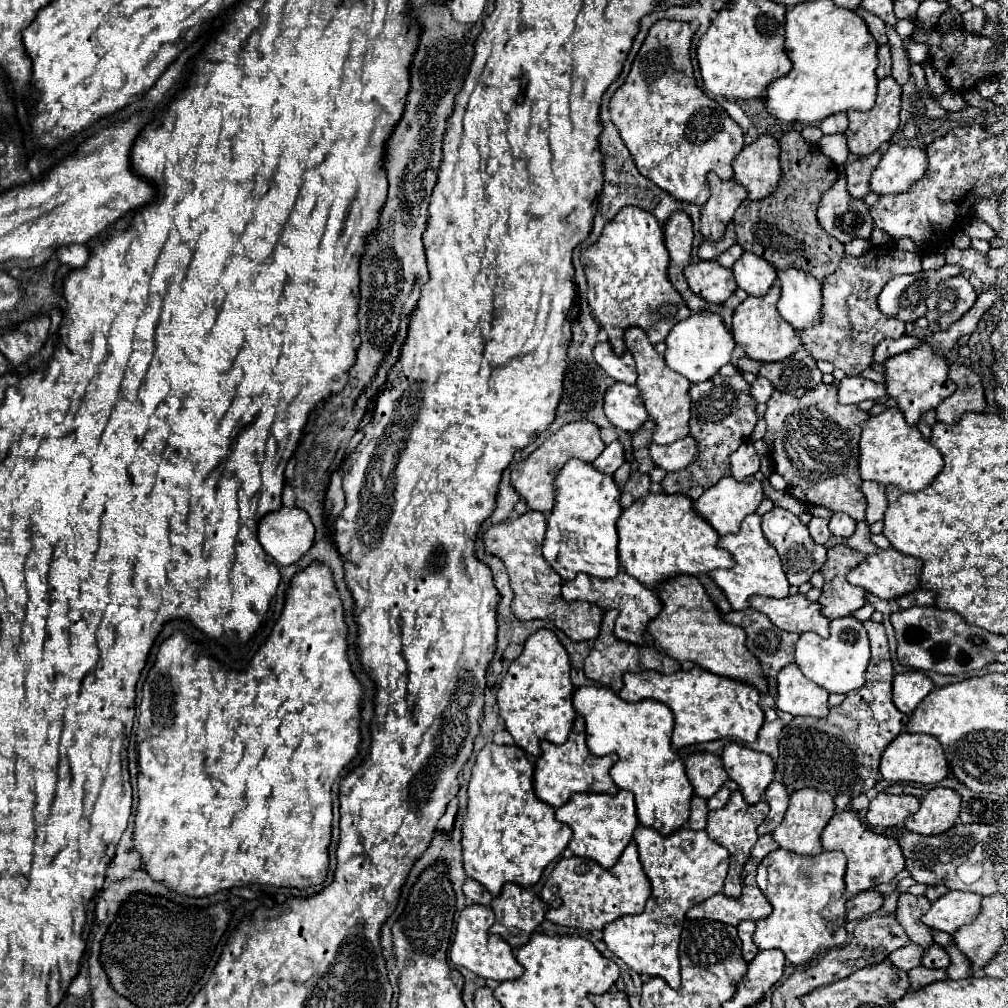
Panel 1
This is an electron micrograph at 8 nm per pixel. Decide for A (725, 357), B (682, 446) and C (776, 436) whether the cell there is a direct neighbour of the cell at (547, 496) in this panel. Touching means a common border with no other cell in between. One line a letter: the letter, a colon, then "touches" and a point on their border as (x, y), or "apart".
A: apart
B: apart
C: apart

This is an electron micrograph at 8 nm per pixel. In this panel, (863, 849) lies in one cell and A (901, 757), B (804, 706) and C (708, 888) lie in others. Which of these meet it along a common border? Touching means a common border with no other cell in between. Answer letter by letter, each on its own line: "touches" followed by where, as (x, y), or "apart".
A: apart
B: apart
C: apart

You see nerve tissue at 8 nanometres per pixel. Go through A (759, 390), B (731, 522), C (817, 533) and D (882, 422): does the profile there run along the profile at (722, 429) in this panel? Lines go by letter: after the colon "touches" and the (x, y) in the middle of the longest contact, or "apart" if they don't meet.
A: touches (750, 395)
B: touches (717, 481)
C: apart
D: apart

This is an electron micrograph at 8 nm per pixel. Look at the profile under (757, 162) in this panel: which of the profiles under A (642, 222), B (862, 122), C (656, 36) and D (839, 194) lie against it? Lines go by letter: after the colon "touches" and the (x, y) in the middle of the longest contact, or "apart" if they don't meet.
A: apart
B: apart
C: touches (733, 161)
D: apart

